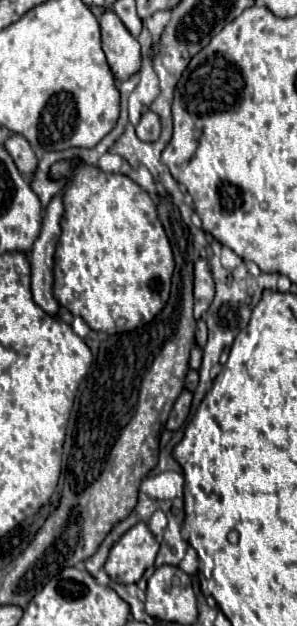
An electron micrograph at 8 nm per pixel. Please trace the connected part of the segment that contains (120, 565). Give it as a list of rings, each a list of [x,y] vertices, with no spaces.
[[[140,521],[112,547],[104,571],[116,583],[138,583],[144,571],[154,565],[156,553],[158,541],[150,533],[148,525]]]

